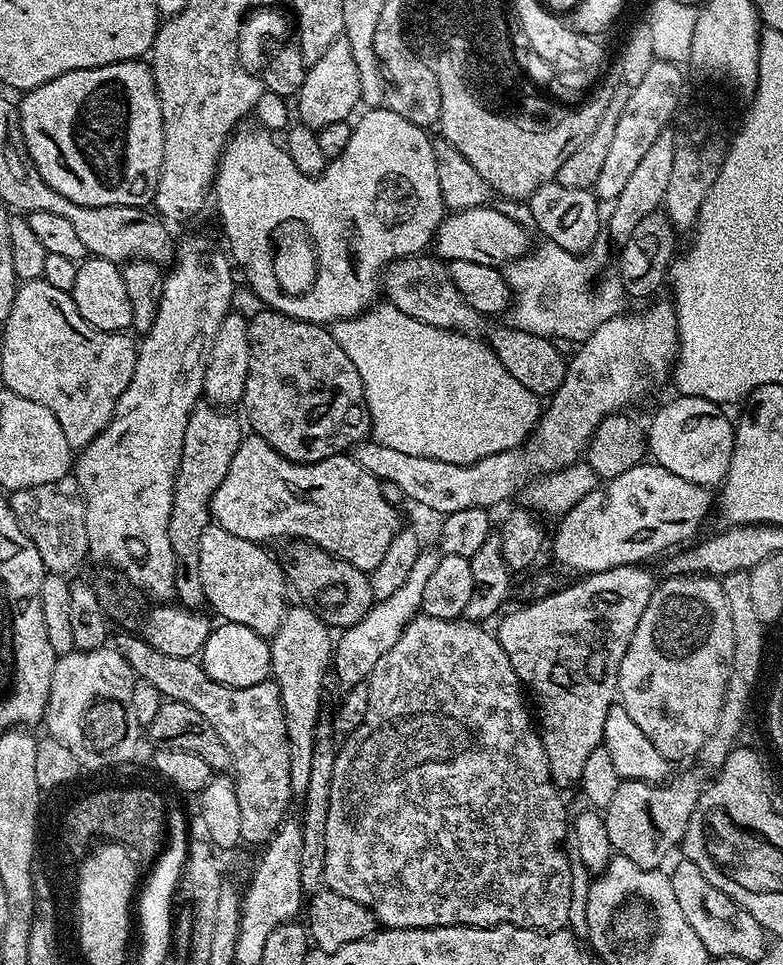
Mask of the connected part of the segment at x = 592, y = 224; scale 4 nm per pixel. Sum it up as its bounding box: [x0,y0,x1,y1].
[526,183,602,256]

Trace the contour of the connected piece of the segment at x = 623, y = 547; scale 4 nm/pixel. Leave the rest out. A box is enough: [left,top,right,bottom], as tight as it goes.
[550,462,714,574]

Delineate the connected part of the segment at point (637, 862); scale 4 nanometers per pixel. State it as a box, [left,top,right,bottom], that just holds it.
[602,772,702,869]

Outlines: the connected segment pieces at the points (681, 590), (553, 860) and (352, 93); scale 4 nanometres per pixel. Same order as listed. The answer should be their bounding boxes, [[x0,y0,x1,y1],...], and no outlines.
[[618,574,734,762],[324,614,574,932],[294,36,360,130]]

